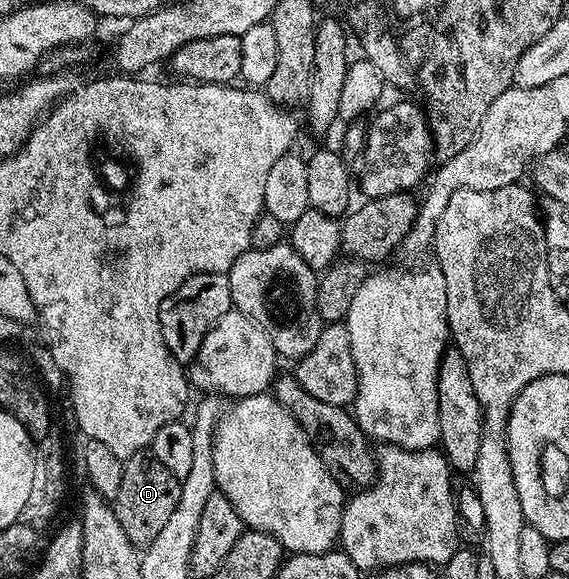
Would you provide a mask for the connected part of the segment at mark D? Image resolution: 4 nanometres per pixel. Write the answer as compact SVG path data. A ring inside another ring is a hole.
M150 454L126 457L121 478L121 490L117 490L117 498L113 502L117 522L121 522L121 530L137 546L146 546L161 534L165 522L169 522L169 514L177 510L180 481L161 462L157 462Z

